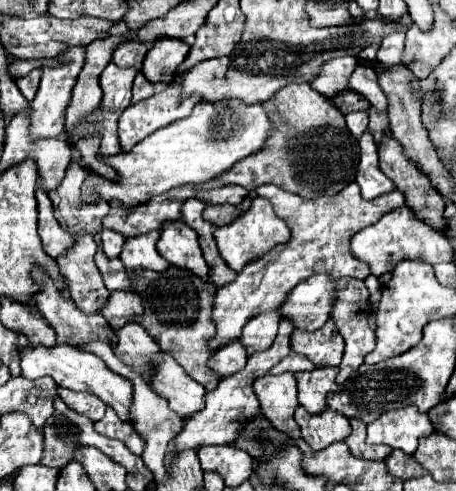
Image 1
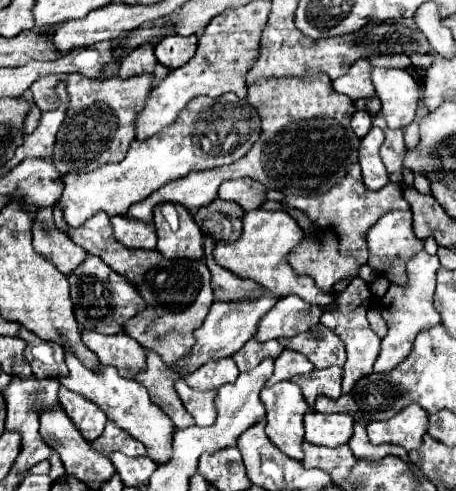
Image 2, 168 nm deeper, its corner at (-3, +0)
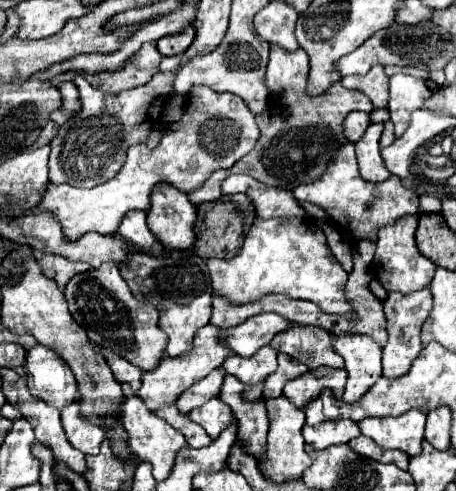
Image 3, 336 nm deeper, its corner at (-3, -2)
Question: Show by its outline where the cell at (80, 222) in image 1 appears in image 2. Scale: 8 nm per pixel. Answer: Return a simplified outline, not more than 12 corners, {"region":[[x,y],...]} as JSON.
{"region":[[108,214],[68,228],[124,274],[148,308],[128,336],[174,364],[194,346],[214,296],[204,260],[126,248]]}

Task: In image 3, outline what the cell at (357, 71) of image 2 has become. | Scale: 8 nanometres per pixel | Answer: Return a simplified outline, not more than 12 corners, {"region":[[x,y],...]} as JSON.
{"region":[[380,64],[342,86],[364,92],[374,108],[388,104],[388,76]]}

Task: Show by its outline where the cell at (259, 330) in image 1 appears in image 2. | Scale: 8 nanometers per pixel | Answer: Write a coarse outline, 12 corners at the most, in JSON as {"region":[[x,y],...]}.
{"region":[[252,338],[232,358],[240,372],[256,368],[264,358],[278,358],[278,340]]}

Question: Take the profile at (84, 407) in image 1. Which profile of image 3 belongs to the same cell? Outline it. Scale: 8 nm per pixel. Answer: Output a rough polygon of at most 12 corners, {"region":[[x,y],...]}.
{"region":[[74,400],[62,410],[68,442],[98,454],[106,430],[80,414]]}

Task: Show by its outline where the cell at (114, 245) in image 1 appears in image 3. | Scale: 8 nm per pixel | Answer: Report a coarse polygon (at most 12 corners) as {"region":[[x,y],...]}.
{"region":[[130,210],[118,234],[140,250],[156,242],[146,212]]}

